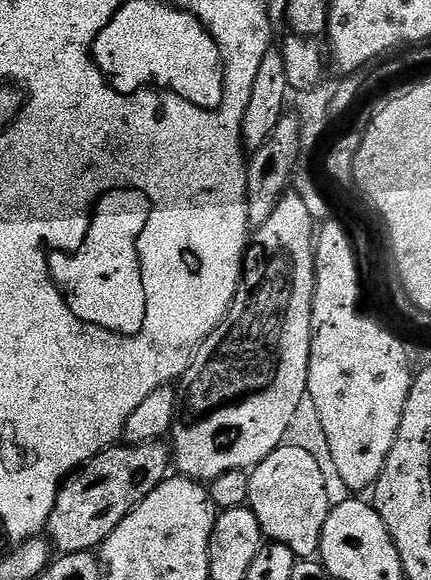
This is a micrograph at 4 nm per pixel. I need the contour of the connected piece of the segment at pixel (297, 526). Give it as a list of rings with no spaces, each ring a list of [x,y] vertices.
[[[277,447],[250,471],[248,506],[256,513],[256,521],[260,521],[262,534],[269,542],[288,545],[299,560],[313,560],[322,546],[324,521],[328,521],[332,506],[321,461],[306,447]]]

